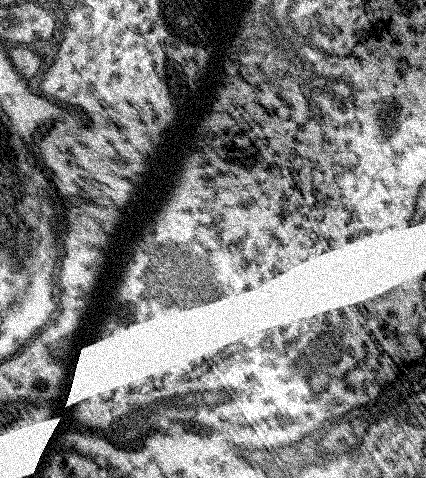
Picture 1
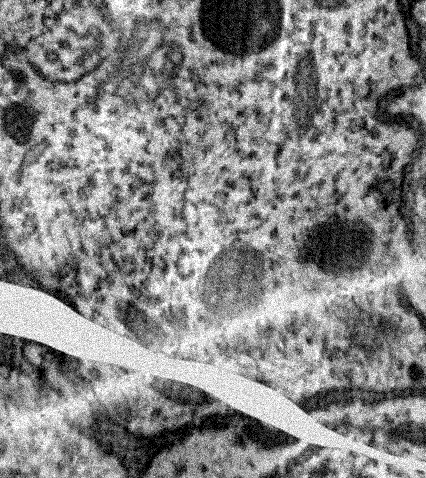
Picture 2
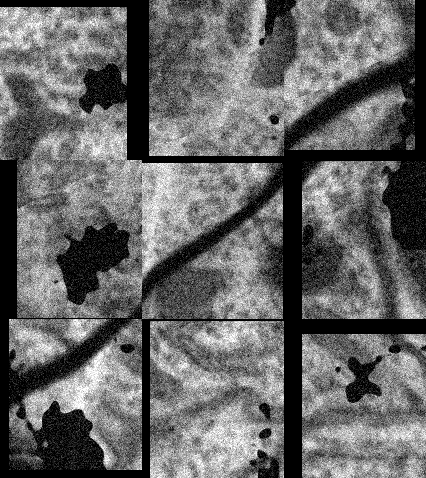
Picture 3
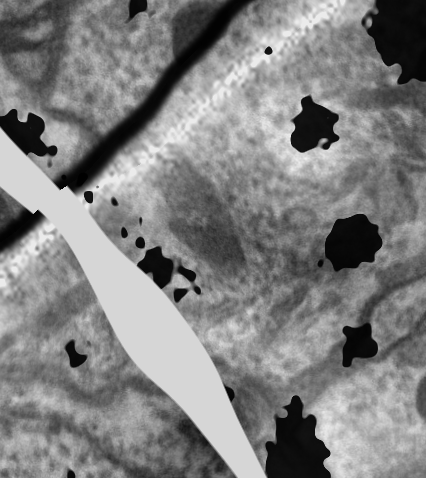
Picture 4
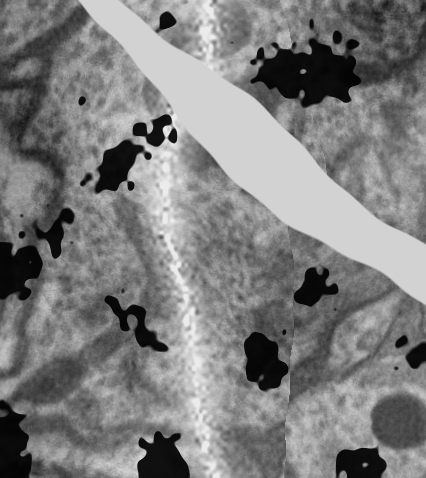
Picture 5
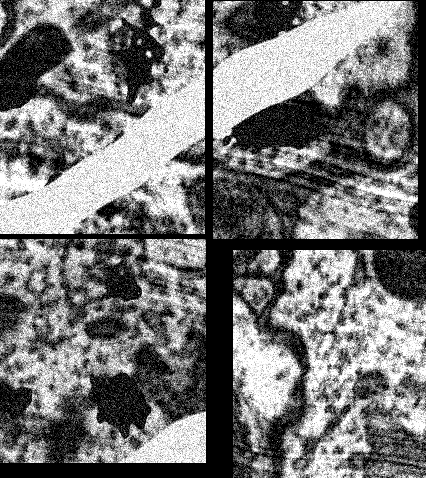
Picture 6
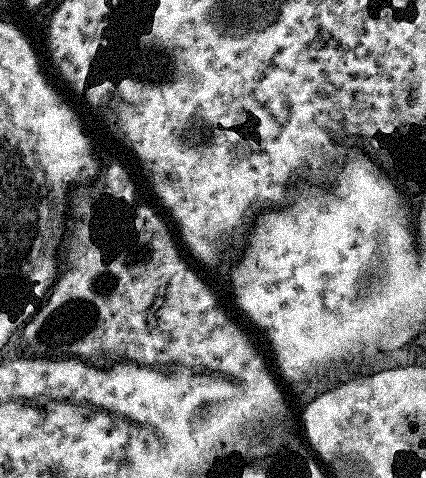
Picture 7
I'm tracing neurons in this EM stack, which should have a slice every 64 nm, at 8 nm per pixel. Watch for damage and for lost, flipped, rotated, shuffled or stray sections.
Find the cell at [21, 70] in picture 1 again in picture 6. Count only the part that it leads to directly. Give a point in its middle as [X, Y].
[259, 292]

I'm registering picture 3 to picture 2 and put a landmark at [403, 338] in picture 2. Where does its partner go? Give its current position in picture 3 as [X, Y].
[402, 373]

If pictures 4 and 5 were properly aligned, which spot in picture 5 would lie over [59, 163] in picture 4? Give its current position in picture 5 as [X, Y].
[19, 198]

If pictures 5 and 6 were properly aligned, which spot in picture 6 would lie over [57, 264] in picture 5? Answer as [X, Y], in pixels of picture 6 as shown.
[294, 455]

